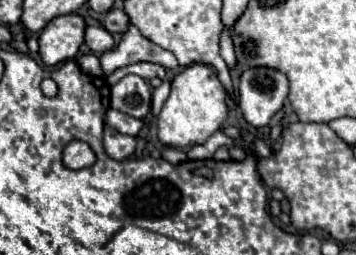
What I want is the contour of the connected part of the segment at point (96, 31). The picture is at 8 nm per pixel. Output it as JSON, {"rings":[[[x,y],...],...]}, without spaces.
{"rings":[[[88,26],[86,32],[84,32],[84,42],[88,44],[88,48],[94,54],[104,54],[106,50],[110,50],[114,46],[110,32],[102,26]]]}

